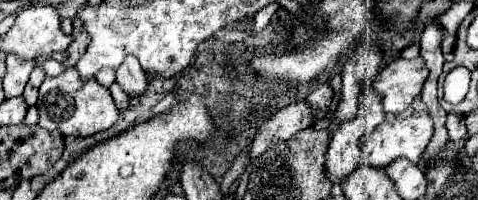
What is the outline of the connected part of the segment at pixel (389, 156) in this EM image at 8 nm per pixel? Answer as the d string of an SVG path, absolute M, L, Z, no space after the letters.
M416 100L414 102L414 114L406 120L392 120L392 122L384 122L380 124L372 134L366 134L360 140L360 156L362 162L368 162L380 170L384 170L388 164L392 164L398 158L408 158L410 162L420 162L420 154L424 152L428 140L432 136L432 120L430 116L426 116L426 108L422 108L422 102Z

